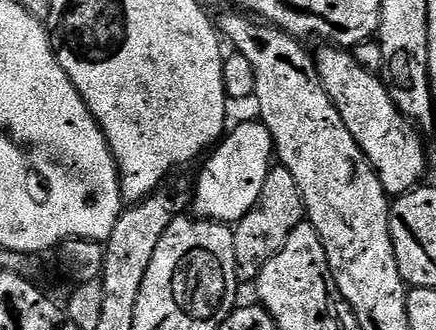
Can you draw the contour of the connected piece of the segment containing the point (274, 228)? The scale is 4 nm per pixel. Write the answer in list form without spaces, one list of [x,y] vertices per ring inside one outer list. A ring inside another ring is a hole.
[[[278,164],[272,165],[265,176],[261,196],[257,196],[257,204],[253,204],[253,208],[249,208],[243,219],[233,226],[233,256],[240,283],[254,284],[261,276],[261,268],[265,268],[265,264],[285,248],[293,228],[300,226],[306,217],[305,200],[301,188],[297,188],[297,180],[293,180],[293,172]]]

